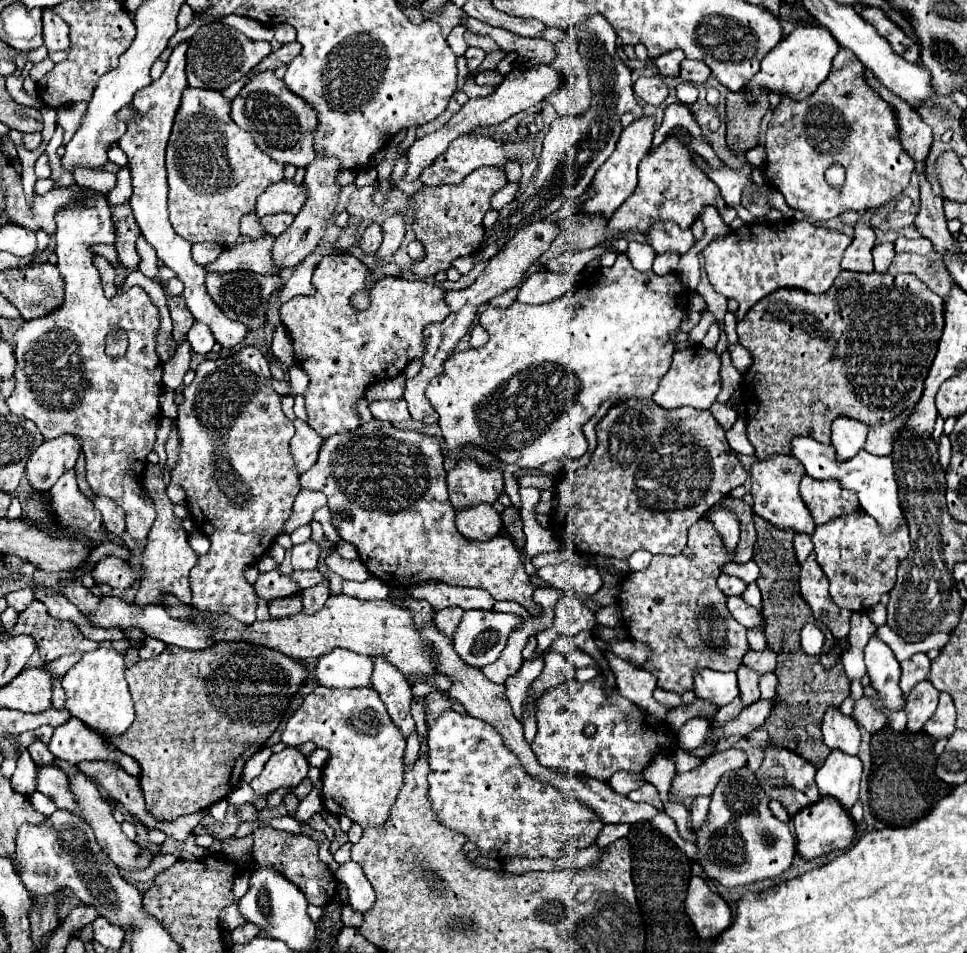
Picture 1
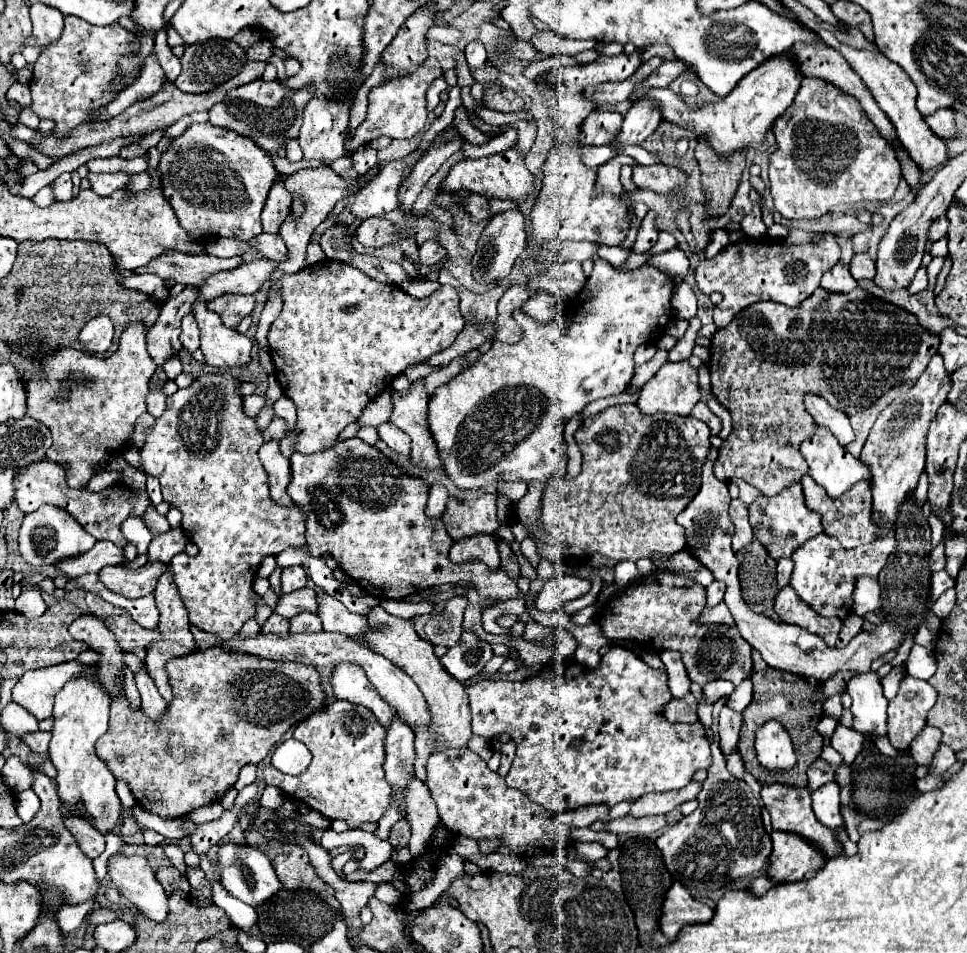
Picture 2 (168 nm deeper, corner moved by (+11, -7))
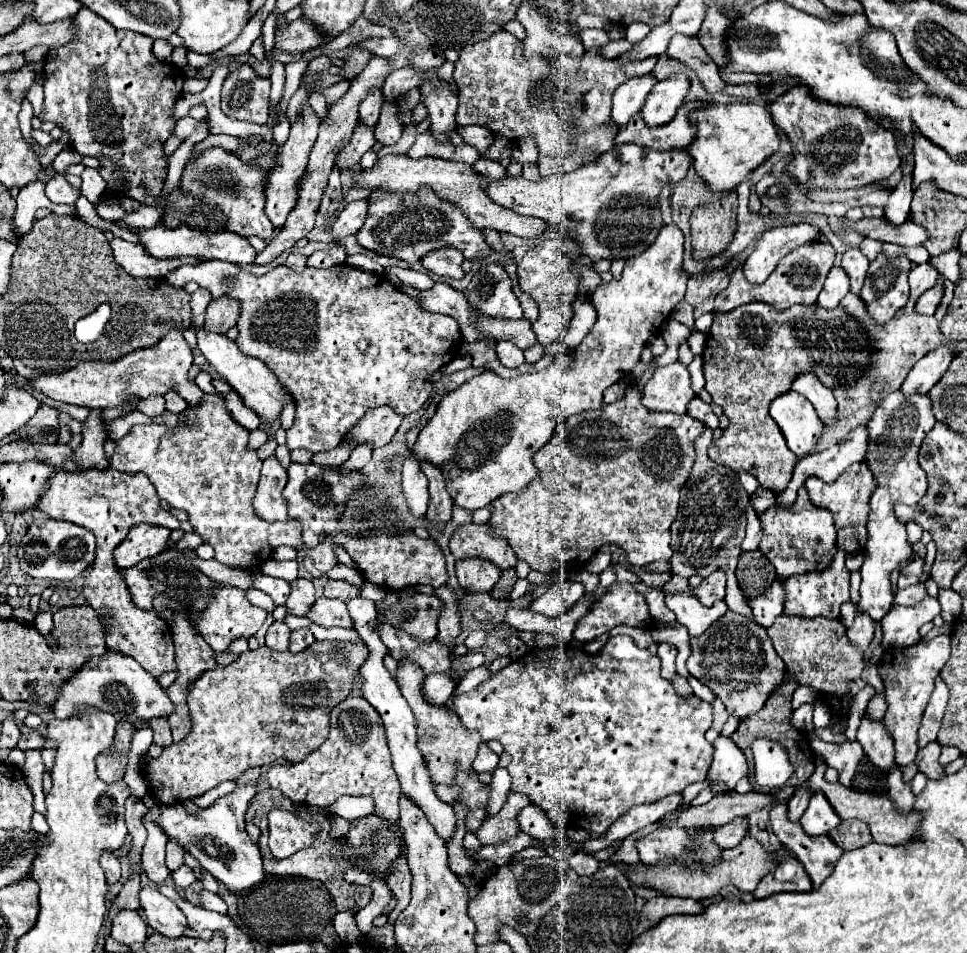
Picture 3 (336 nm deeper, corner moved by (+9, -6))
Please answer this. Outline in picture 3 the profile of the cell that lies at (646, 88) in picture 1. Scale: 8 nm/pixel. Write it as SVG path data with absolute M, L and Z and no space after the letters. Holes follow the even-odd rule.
M712 102L706 110L694 114L694 124L698 126L698 138L690 144L694 170L712 194L734 190L780 148L774 120L764 106Z

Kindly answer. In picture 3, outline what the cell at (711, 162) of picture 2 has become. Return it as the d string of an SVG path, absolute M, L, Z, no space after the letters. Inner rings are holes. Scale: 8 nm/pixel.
M736 192L722 194L710 204L698 206L692 212L692 256L706 260L722 254L736 232Z

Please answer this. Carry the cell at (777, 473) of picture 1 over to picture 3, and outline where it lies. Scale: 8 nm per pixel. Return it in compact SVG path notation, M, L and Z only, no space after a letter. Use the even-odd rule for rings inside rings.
M806 488L798 492L794 508L774 506L764 512L760 518L764 528L764 538L760 550L774 564L780 578L790 578L794 574L806 574L810 570L822 572L830 566L836 554L836 526L834 518L826 508L818 508L810 502Z

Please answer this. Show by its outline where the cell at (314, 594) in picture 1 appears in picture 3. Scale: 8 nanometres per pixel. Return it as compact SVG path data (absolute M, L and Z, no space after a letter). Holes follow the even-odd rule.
M300 628L300 630L294 630L292 634L290 634L290 652L302 652L302 650L306 650L310 644L314 642L314 636L312 636L312 632L308 630L308 628Z

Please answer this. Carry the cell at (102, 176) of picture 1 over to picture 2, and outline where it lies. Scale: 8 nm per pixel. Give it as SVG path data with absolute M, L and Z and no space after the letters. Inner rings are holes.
M62 173L58 179L54 179L54 195L58 201L72 199L72 181L70 173Z

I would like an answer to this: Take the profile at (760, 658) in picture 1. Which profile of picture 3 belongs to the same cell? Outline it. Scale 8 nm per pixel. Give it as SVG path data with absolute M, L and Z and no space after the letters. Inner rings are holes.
M688 676L688 684L690 684L694 696L698 696L698 698L702 698L706 702L714 702L716 700L716 694L708 686L704 686L702 682L698 682L694 676Z

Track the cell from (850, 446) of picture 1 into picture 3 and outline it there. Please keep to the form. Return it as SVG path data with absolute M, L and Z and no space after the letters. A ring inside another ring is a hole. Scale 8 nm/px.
M802 372L794 378L792 382L792 390L800 392L804 398L808 398L808 402L814 406L814 410L818 412L818 416L826 422L826 424L834 424L836 422L836 400L832 396L832 390L826 388L816 374L812 372Z

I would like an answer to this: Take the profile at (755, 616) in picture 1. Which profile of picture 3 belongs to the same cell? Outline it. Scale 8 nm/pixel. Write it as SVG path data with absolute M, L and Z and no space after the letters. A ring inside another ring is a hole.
M690 592L666 594L664 602L676 614L676 620L688 628L690 636L700 636L712 622L722 618L726 614L726 610L728 610L726 602L722 602L722 600L716 602L714 606L706 608Z

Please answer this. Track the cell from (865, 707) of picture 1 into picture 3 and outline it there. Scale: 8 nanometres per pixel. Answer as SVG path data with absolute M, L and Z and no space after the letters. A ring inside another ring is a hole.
M810 736L810 748L814 750L814 754L826 758L826 764L830 768L836 768L838 770L838 782L844 784L844 786L850 786L854 774L856 774L856 768L858 768L858 762L862 760L862 748L858 746L858 742L844 742L842 746L832 746L832 744L826 744L822 742L818 736Z

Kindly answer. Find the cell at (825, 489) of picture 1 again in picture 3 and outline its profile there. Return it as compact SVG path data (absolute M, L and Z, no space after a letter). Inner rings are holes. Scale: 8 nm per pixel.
M866 462L854 464L850 470L846 470L842 474L842 478L838 482L832 482L832 484L822 482L820 478L808 478L806 480L810 500L816 506L826 508L834 514L834 522L836 522L836 528L838 528L836 546L840 550L844 550L846 554L852 552L852 550L862 552L864 546L866 546L866 538L868 538L866 524L868 524L868 514L870 514L870 496L876 490L876 486L878 486L878 482L876 482L874 474L870 472L870 468L866 466Z

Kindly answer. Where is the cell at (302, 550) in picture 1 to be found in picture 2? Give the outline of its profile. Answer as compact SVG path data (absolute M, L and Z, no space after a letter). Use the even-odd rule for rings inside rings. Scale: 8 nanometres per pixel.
M286 567L282 571L282 591L290 593L302 589L306 585L306 571L304 567Z

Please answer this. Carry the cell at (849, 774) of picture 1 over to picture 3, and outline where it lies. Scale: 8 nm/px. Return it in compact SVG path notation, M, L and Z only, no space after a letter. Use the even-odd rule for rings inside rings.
M814 794L810 798L810 804L808 804L806 812L800 818L802 830L806 830L806 834L810 834L810 836L826 834L834 826L838 826L838 824L840 824L840 818L832 810L830 802L826 802L826 796L824 794Z

